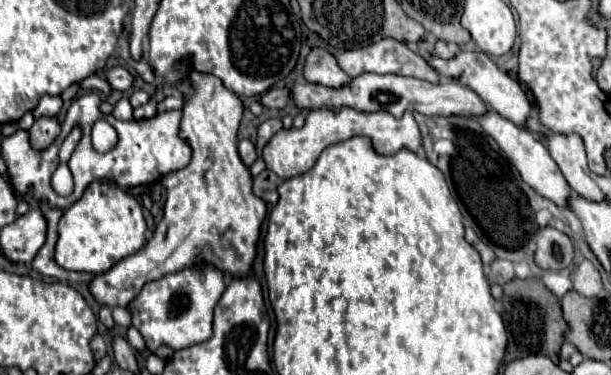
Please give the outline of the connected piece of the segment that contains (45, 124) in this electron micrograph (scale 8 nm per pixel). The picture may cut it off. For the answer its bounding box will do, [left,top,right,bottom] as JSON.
[29,117,59,151]

